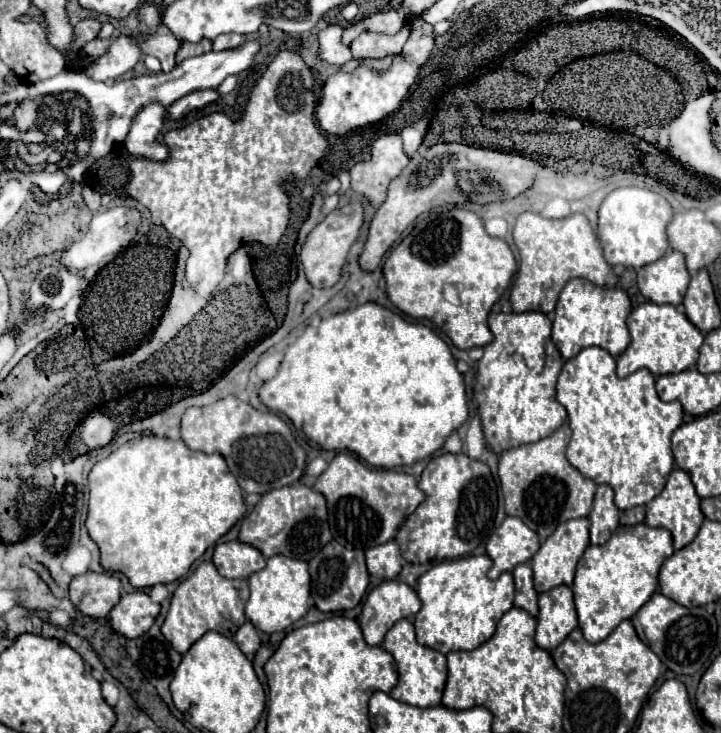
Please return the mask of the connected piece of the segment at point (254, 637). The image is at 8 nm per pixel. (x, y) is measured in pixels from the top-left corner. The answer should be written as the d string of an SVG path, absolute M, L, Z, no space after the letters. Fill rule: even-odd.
M246 620L246 622L238 628L238 632L236 632L236 636L234 636L234 642L238 644L238 648L240 648L248 658L252 658L254 652L258 650L258 646L260 646L260 634L258 634L258 630L252 626L252 622Z

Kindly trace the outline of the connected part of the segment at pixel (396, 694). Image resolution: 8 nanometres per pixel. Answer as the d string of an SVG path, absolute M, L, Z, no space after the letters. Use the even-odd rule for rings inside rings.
M398 620L388 630L388 634L384 636L382 648L394 656L396 666L398 666L398 684L394 686L390 696L400 700L400 702L418 706L418 708L438 706L440 698L442 698L442 692L444 692L444 684L446 684L446 672L448 672L446 670L446 656L432 650L432 648L420 646L416 642L414 626L408 620Z

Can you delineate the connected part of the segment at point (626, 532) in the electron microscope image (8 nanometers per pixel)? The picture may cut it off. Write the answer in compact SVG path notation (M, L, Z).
M646 524L618 526L618 530L612 534L612 538L606 544L586 548L584 556L578 562L572 592L578 612L578 624L588 642L602 642L622 620L632 618L640 610L640 606L650 600L650 596L658 588L658 570L662 562L668 556L672 556L672 552L674 552L672 534L664 528L648 528Z

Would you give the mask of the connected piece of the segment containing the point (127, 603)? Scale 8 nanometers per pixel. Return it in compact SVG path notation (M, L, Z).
M146 592L124 594L110 612L110 626L116 634L126 638L142 636L160 612L160 604L154 604Z

